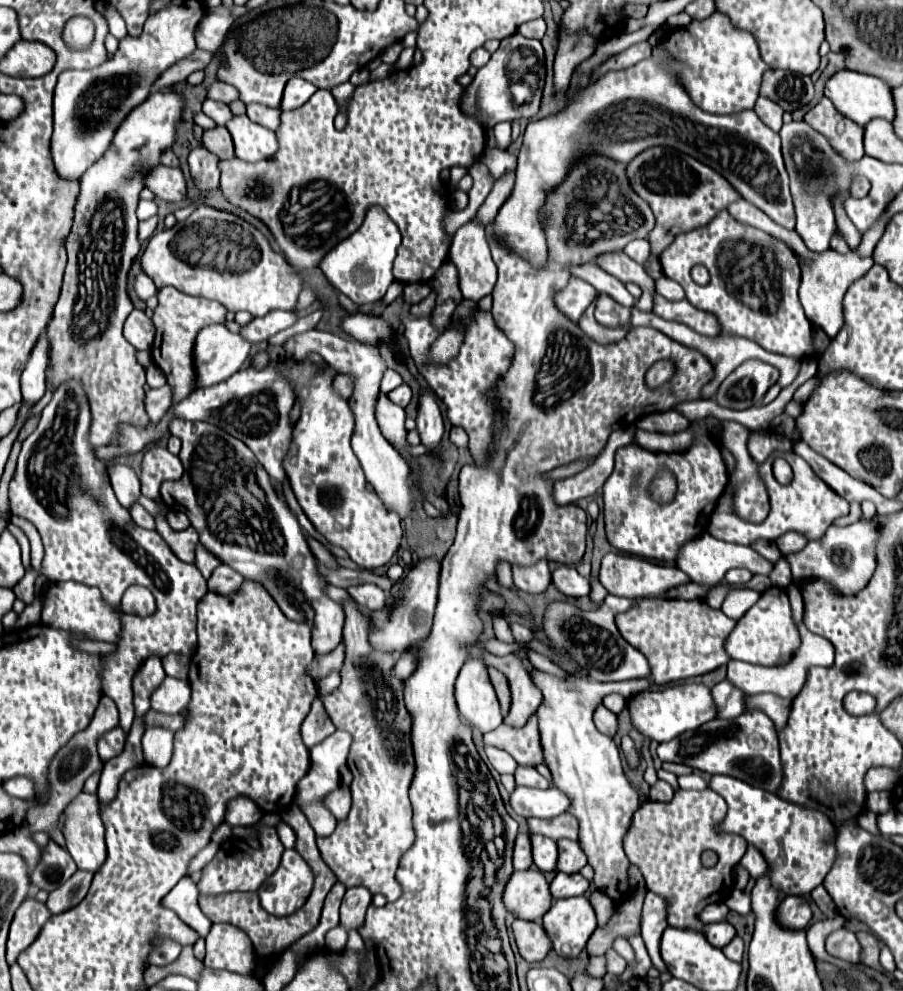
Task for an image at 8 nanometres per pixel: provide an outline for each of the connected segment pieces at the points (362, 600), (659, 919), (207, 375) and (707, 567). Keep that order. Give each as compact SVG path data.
M373 583L359 585L351 597L353 597L361 607L367 607L369 611L379 611L379 609L387 607L385 593L383 593L377 585L373 585Z
M647 891L643 903L643 917L641 917L641 937L653 961L653 967L661 973L667 973L667 967L659 955L659 941L667 927L667 901L653 891Z
M223 325L203 327L195 339L197 387L211 387L237 373L251 355L251 343Z
M703 533L703 535L699 535L699 539L693 539L691 543L685 543L683 551L679 551L679 559L675 559L675 565L681 571L685 571L695 583L711 583L711 585L723 581L723 577L725 577L725 573L729 569L733 569L733 567L745 567L751 573L759 573L759 575L753 575L753 579L747 585L741 585L741 587L749 587L749 589L755 589L755 591L765 591L765 589L771 587L769 577L765 577L773 569L771 561L767 561L765 557L761 557L751 547L735 545L735 543L725 543L725 541L719 541L719 539L711 537L709 533Z

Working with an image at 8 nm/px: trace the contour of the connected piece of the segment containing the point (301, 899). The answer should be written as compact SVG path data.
M287 849L281 857L279 869L275 871L275 875L265 879L257 895L261 907L265 907L271 915L285 917L303 907L311 889L313 889L313 873L309 865L297 851Z

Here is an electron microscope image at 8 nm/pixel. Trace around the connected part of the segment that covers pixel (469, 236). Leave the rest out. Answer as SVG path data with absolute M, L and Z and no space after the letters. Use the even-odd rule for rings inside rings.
M471 219L467 225L457 229L449 259L459 269L461 291L465 299L479 301L493 291L497 281L497 267L489 253L485 229L477 223L477 219Z

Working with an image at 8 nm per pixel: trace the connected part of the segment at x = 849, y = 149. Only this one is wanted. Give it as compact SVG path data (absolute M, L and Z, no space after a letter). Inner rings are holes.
M823 97L807 115L805 121L827 137L831 147L843 155L847 161L857 161L865 155L863 151L863 127L851 123L843 115L837 115L835 107L827 97Z

